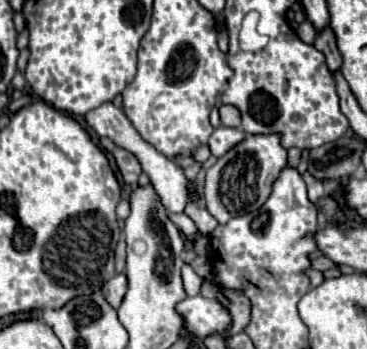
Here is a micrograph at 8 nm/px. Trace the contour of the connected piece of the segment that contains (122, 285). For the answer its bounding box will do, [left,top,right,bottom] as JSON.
[102,274,128,308]

